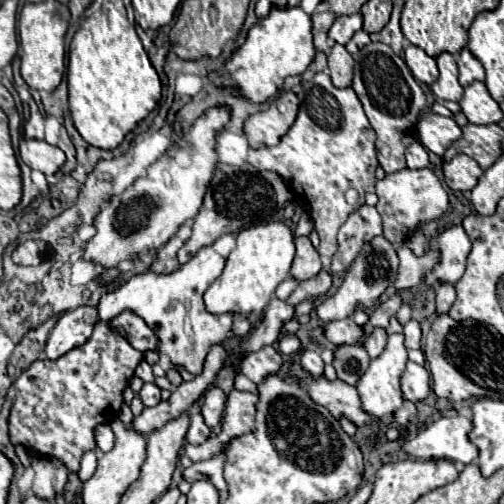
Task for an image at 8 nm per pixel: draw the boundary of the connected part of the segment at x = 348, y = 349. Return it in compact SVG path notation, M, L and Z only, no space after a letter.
M339 346L335 352L333 366L337 370L337 378L347 384L357 384L361 374L369 366L369 354L361 346Z

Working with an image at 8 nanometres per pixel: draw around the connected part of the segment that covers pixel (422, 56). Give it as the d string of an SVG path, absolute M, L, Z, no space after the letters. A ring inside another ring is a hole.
M409 44L405 48L405 62L411 68L413 76L417 80L421 80L423 84L433 84L439 78L439 70L437 70L435 58L427 56L421 48L417 48L413 44Z

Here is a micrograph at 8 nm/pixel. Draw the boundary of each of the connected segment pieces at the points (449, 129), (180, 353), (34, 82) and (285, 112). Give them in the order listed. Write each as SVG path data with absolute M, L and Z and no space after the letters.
M425 112L419 122L417 122L417 136L419 142L429 150L435 152L439 156L443 156L443 152L461 138L461 128L457 126L457 122L453 118L445 118L433 112Z
M205 246L189 262L181 264L175 272L161 274L145 270L141 274L135 274L127 282L121 282L117 288L101 296L97 304L99 320L111 320L127 310L139 314L161 340L157 352L167 354L173 364L185 366L191 374L201 374L209 348L213 344L225 342L231 336L231 324L235 318L233 314L209 314L203 304L205 290L223 272L223 266L225 258L221 258L211 246Z
M39 2L23 6L18 19L20 73L29 88L53 92L59 86L65 70L65 34L69 20L69 8L61 2Z
M293 92L279 94L271 106L253 114L245 122L245 134L251 148L275 146L297 118L299 98Z

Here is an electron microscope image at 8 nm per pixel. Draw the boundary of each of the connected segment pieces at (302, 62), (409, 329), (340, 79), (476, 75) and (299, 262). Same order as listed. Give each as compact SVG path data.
M301 6L273 8L267 18L259 20L259 24L249 30L245 44L215 74L215 84L239 86L241 96L249 98L251 102L265 102L281 90L287 76L303 74L307 66L315 60L317 48L313 44L311 28L313 20L301 10Z
M409 320L403 328L405 334L405 346L407 348L421 348L421 326L417 320Z
M335 44L331 54L329 54L329 72L331 72L331 80L337 88L347 88L351 86L353 80L353 58L351 54L345 50L345 46Z
M463 48L457 54L457 64L459 64L459 82L461 82L461 86L469 86L475 80L485 80L485 68L469 52L469 48Z
M299 236L299 238L295 238L295 246L297 246L297 254L295 254L295 260L291 266L291 274L299 282L317 276L323 266L321 266L321 258L319 258L317 250L313 248L311 240L307 236Z

